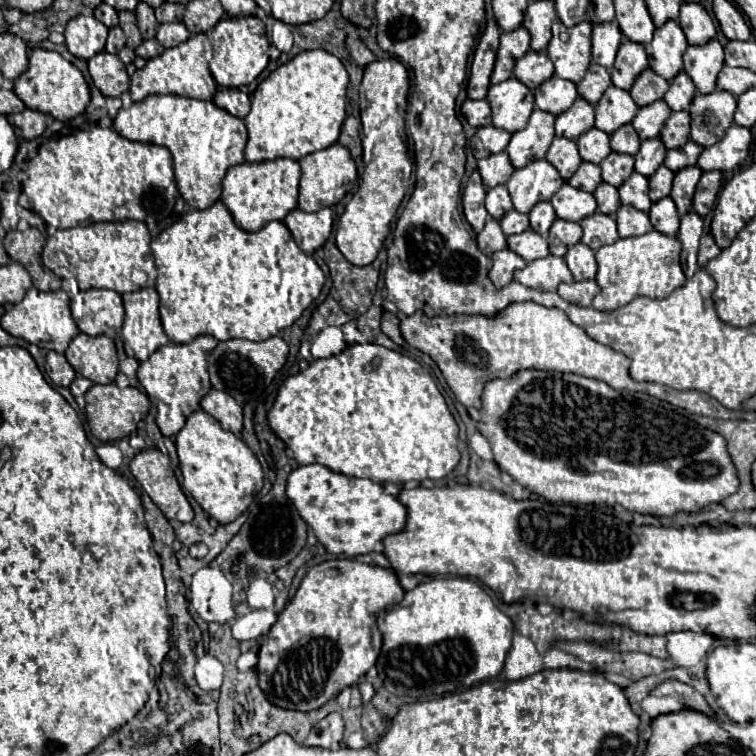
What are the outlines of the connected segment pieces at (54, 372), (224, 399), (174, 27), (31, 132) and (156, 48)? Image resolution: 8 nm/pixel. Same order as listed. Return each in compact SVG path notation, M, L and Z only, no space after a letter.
M48 351L46 355L46 373L52 379L52 383L60 387L68 387L74 381L72 365L62 353L56 353L56 351Z
M210 389L202 397L200 407L206 413L210 413L214 419L218 419L226 431L240 435L240 431L242 431L242 407L226 391Z
M174 21L174 23L162 23L156 31L156 39L168 49L168 47L176 47L182 41L186 41L190 37L188 29L184 27L182 21Z
M24 109L22 113L8 115L8 121L24 139L36 139L46 129L46 115L34 109Z
M150 39L150 41L142 41L140 47L136 47L134 51L136 51L136 55L140 55L144 59L152 59L152 57L160 55L164 51L164 47L156 39Z

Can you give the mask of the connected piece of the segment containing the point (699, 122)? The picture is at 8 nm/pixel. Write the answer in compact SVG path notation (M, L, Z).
M712 91L708 95L696 95L688 113L692 119L690 139L700 143L702 147L710 147L718 143L726 129L734 121L736 111L736 97L728 91Z

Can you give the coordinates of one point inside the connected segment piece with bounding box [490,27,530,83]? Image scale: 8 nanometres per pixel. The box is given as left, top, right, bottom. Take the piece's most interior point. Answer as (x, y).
(513, 45)

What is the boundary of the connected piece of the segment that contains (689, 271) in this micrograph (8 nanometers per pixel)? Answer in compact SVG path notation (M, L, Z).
M690 211L688 215L684 215L680 219L680 231L678 231L678 241L682 243L680 263L682 263L682 271L688 279L698 271L696 253L698 253L700 235L702 235L702 219L694 211Z

